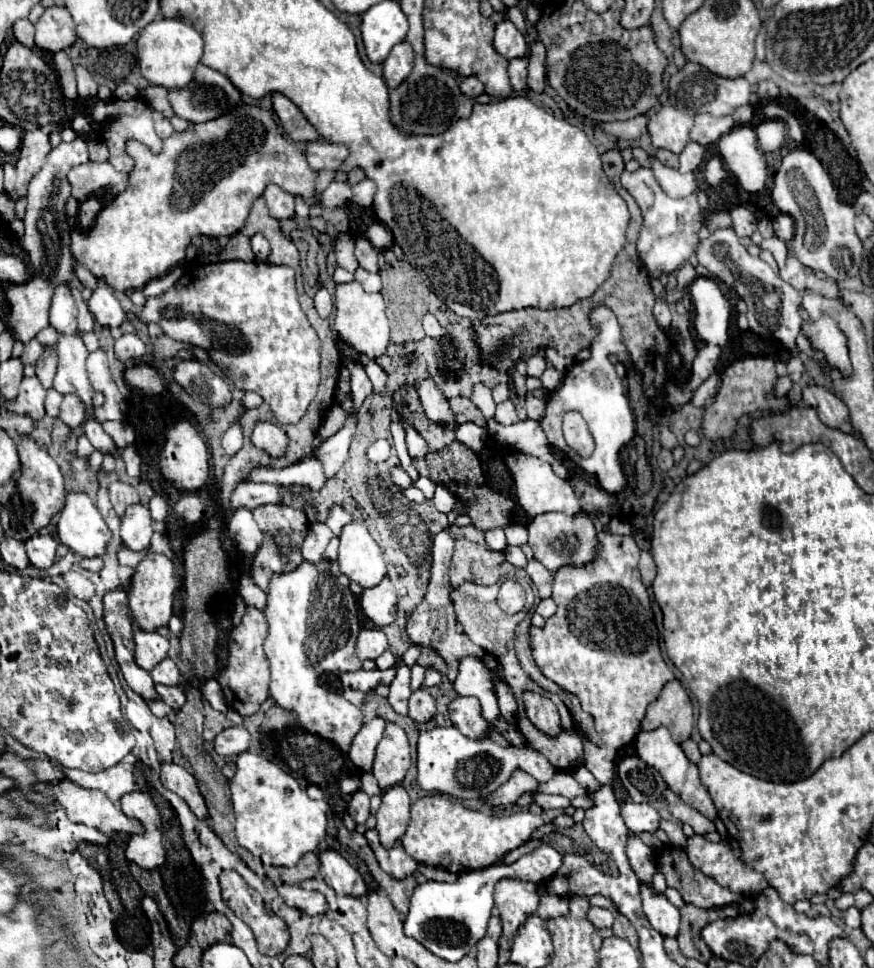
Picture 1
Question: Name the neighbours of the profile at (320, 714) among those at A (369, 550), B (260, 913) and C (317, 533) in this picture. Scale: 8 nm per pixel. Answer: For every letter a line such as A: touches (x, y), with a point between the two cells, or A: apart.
A: touches (342, 572)
B: apart
C: touches (312, 561)

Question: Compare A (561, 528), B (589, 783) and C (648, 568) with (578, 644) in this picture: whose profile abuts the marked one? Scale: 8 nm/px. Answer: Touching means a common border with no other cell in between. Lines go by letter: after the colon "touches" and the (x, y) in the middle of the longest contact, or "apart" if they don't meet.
A: touches (588, 563)
B: touches (593, 774)
C: touches (639, 571)

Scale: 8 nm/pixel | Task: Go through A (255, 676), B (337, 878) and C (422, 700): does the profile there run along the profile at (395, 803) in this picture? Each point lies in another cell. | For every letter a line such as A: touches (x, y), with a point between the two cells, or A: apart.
A: apart
B: apart
C: apart

